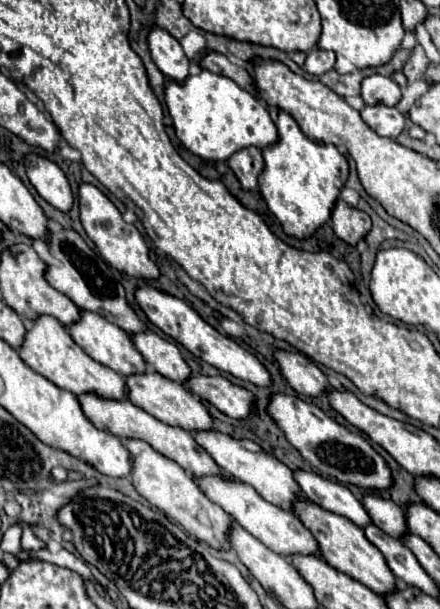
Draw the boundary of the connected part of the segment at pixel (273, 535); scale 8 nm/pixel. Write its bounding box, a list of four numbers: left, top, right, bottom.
[200,476,320,558]

